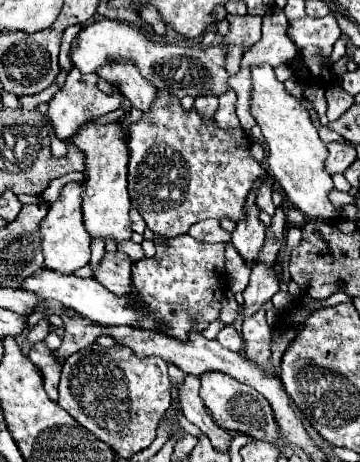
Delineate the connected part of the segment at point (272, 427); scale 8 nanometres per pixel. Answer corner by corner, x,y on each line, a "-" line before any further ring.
206,372
200,376
200,384
202,384
200,398
204,400
204,406
208,408
208,412
212,414
218,426
222,426
228,432
246,432
264,442
278,440
278,434
276,434
278,428
274,422
272,408
258,390
230,378
224,372

